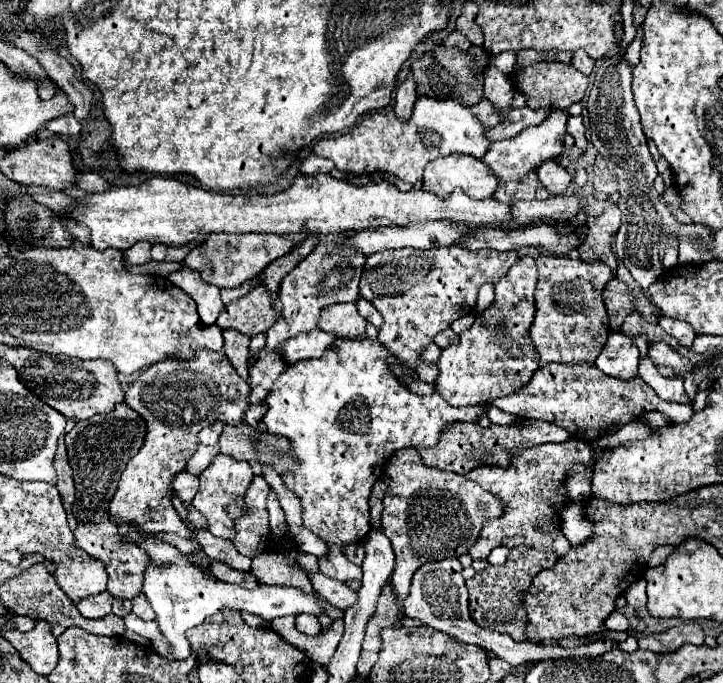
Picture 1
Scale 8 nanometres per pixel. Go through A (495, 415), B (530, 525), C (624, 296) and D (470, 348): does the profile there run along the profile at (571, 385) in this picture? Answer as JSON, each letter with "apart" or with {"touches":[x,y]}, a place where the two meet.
{"A":{"touches":[506,411]},"B":{"touches":[579,439]},"C":"apart","D":{"touches":[518,389]}}

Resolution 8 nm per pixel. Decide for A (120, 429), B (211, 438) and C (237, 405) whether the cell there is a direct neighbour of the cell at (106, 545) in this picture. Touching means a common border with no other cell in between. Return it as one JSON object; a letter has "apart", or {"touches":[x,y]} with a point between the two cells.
{"A":{"touches":[93,521]},"B":"apart","C":{"touches":[113,520]}}

